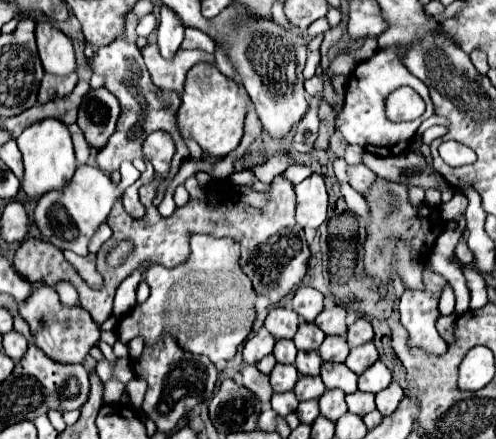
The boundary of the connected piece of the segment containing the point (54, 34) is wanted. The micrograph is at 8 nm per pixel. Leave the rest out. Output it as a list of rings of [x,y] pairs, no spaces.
[[[36,21],[36,43],[42,65],[48,73],[68,75],[76,69],[70,37],[50,21]]]

